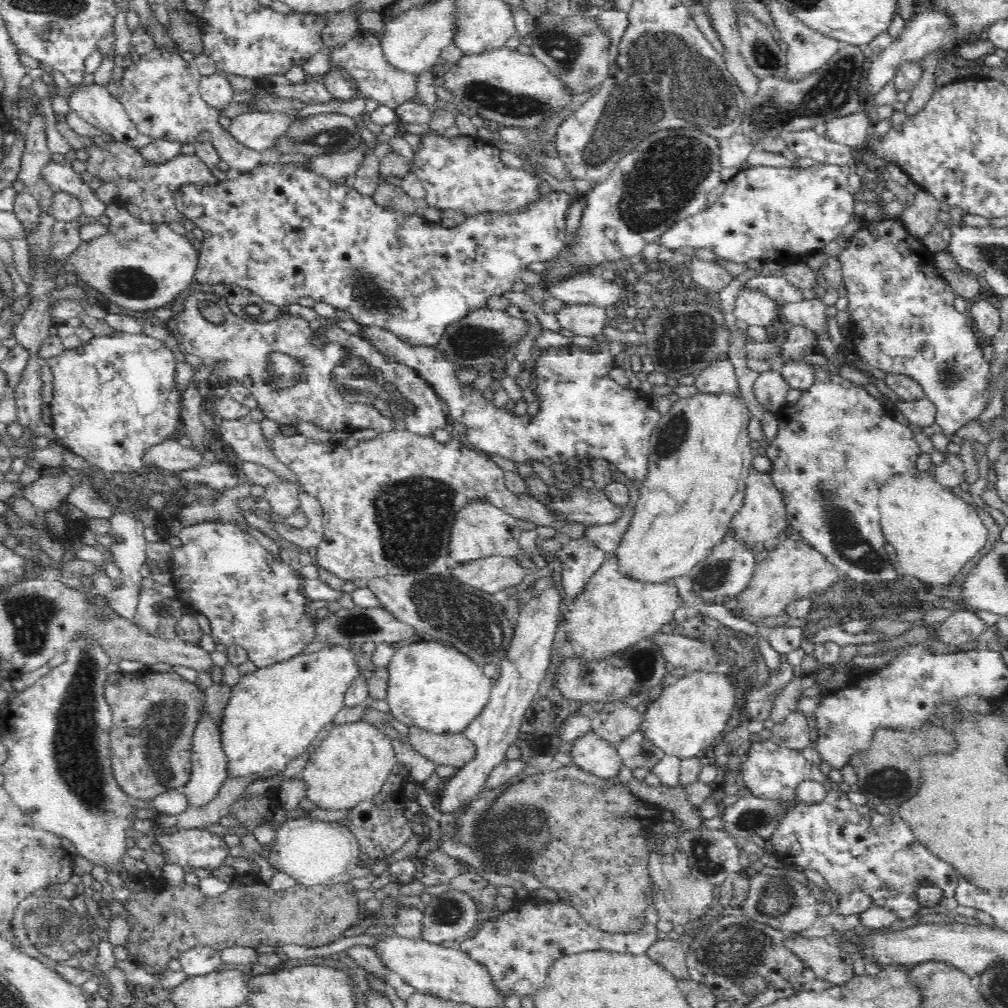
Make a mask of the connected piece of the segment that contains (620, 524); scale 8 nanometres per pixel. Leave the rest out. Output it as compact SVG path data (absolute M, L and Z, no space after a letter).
M631 480L629 484L626 484L628 492L630 492L630 504L624 508L618 520L612 524L600 524L600 526L588 527L585 530L582 537L592 544L592 547L604 551L607 555L616 553L622 544L626 530L630 528L641 485L642 481L637 480Z

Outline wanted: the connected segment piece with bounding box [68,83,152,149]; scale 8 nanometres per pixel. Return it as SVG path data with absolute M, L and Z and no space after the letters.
M92 83L88 86L78 84L74 88L74 92L68 98L68 106L70 111L76 112L80 118L86 122L94 125L98 130L113 137L114 141L120 141L136 148L144 148L150 144L151 136L142 133L136 128L132 119L128 116L124 105L120 102L119 97L115 97L112 93L108 92L106 87L99 84Z

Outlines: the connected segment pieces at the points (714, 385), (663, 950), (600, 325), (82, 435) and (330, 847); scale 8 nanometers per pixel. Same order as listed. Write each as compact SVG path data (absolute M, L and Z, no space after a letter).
M727 354L706 365L704 370L701 370L695 376L695 379L695 385L700 392L717 393L726 391L738 394L734 365L732 365Z
M685 938L658 939L647 950L647 955L664 970L670 972L676 980L690 979L684 957L684 948L688 942Z
M567 305L556 317L561 329L593 339L608 325L607 310L589 305Z
M114 331L110 336L96 336L90 342L82 342L78 348L66 350L62 354L46 358L45 362L50 367L53 383L53 400L51 403L53 432L57 442L78 456L82 456L90 465L96 466L100 473L110 479L115 474L125 474L143 468L143 452L150 447L162 444L166 440L178 440L185 435L184 418L182 418L182 391L176 388L176 364L177 358L164 343L150 336L142 334L126 334L124 332Z
M303 818L292 820L282 828L275 830L275 837L270 842L270 854L268 862L282 872L289 874L297 883L305 886L312 885L334 885L345 883L354 878L364 878L370 876L370 868L362 867L359 864L359 845L353 836L353 832L345 826L340 826L336 822L324 822L324 820L312 820Z

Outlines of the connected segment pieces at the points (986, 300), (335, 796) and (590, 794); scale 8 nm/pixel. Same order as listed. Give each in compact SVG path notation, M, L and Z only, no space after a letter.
M988 293L975 304L971 304L967 315L973 319L975 328L982 338L991 338L991 342L985 342L988 347L992 345L992 338L999 332L1001 315L998 304L994 304Z
M358 721L335 725L329 731L328 736L320 742L320 746L310 754L307 765L300 774L308 786L306 798L310 799L318 808L337 811L352 810L363 800L378 795L399 763L392 743L393 741L384 734L383 729L376 728L374 724L368 724L368 722Z
M571 764L570 767L564 766L559 770L550 770L544 768L541 773L527 776L520 783L514 784L504 795L498 796L495 800L493 808L488 810L488 814L480 820L480 832L474 836L480 839L476 849L484 856L486 864L489 868L496 870L498 873L507 873L510 869L518 869L522 872L531 872L533 877L536 877L543 887L553 889L554 891L564 891L581 917L588 925L602 929L604 932L630 932L634 929L639 929L645 922L645 909L652 904L650 898L650 884L652 878L648 873L648 856L649 851L644 842L644 834L646 830L654 825L657 820L661 820L662 809L653 806L649 803L642 803L637 797L630 793L629 786L623 786L618 778L610 781L604 781L596 778L596 776L586 773L576 766Z

